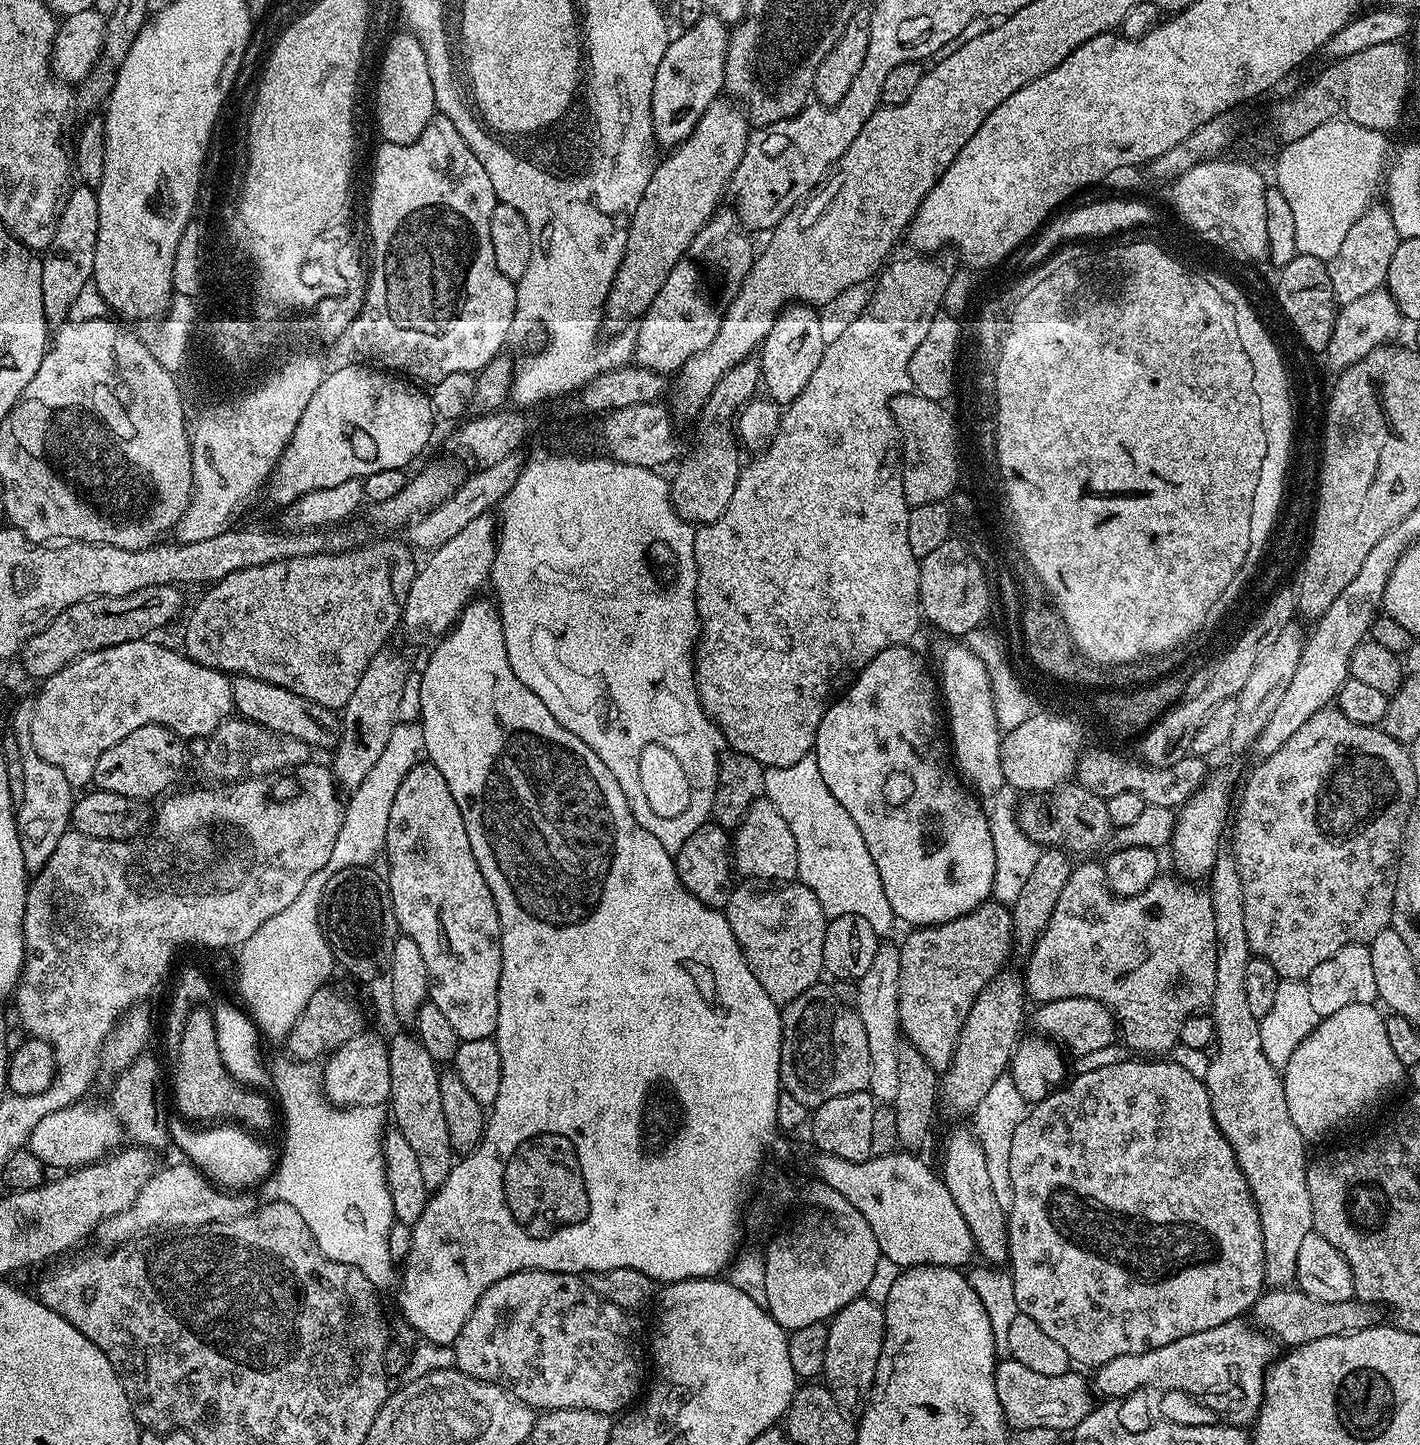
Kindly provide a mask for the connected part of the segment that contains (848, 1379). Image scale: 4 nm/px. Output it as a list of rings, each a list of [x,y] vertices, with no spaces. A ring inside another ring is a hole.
[[[852,1300],[841,1312],[831,1317],[822,1380],[832,1391],[832,1397],[836,1399],[840,1408],[859,1409],[867,1401],[878,1370],[878,1358],[882,1354],[883,1341],[884,1310],[873,1300]]]

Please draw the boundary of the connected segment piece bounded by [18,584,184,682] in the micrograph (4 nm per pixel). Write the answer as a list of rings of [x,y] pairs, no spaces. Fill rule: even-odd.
[[[163,584],[125,596],[91,596],[88,600],[74,602],[74,606],[62,610],[54,622],[24,642],[18,653],[19,667],[24,667],[30,675],[37,676],[37,681],[43,682],[86,654],[151,637],[151,632],[166,627],[179,614],[184,604],[180,591],[177,585]]]

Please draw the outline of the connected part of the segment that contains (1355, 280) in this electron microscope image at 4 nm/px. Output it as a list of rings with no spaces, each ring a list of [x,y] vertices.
[[[1368,207],[1362,218],[1358,218],[1358,222],[1354,222],[1354,226],[1346,230],[1346,239],[1343,240],[1342,246],[1338,246],[1338,254],[1334,254],[1334,258],[1327,261],[1337,305],[1358,302],[1362,294],[1370,294],[1388,279],[1390,258],[1394,258],[1394,250],[1398,250],[1402,238],[1394,226],[1394,218],[1387,207],[1376,207]]]

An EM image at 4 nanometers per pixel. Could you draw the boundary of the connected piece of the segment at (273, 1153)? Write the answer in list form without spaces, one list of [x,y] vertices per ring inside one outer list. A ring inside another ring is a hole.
[[[174,1112],[167,1118],[167,1130],[171,1143],[187,1155],[193,1167],[199,1168],[209,1181],[228,1190],[244,1190],[266,1177],[269,1179],[278,1164],[277,1151],[239,1125],[195,1126]]]

